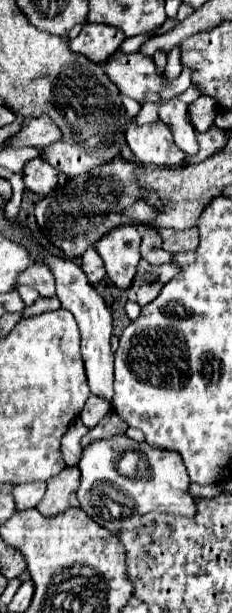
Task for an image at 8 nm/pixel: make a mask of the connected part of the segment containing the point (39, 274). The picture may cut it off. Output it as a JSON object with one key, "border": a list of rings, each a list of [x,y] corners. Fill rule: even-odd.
{"border":[[[31,263],[29,269],[19,273],[17,285],[29,285],[29,287],[37,289],[41,297],[53,297],[55,295],[55,279],[49,273],[49,269],[45,269],[39,263]]]}

